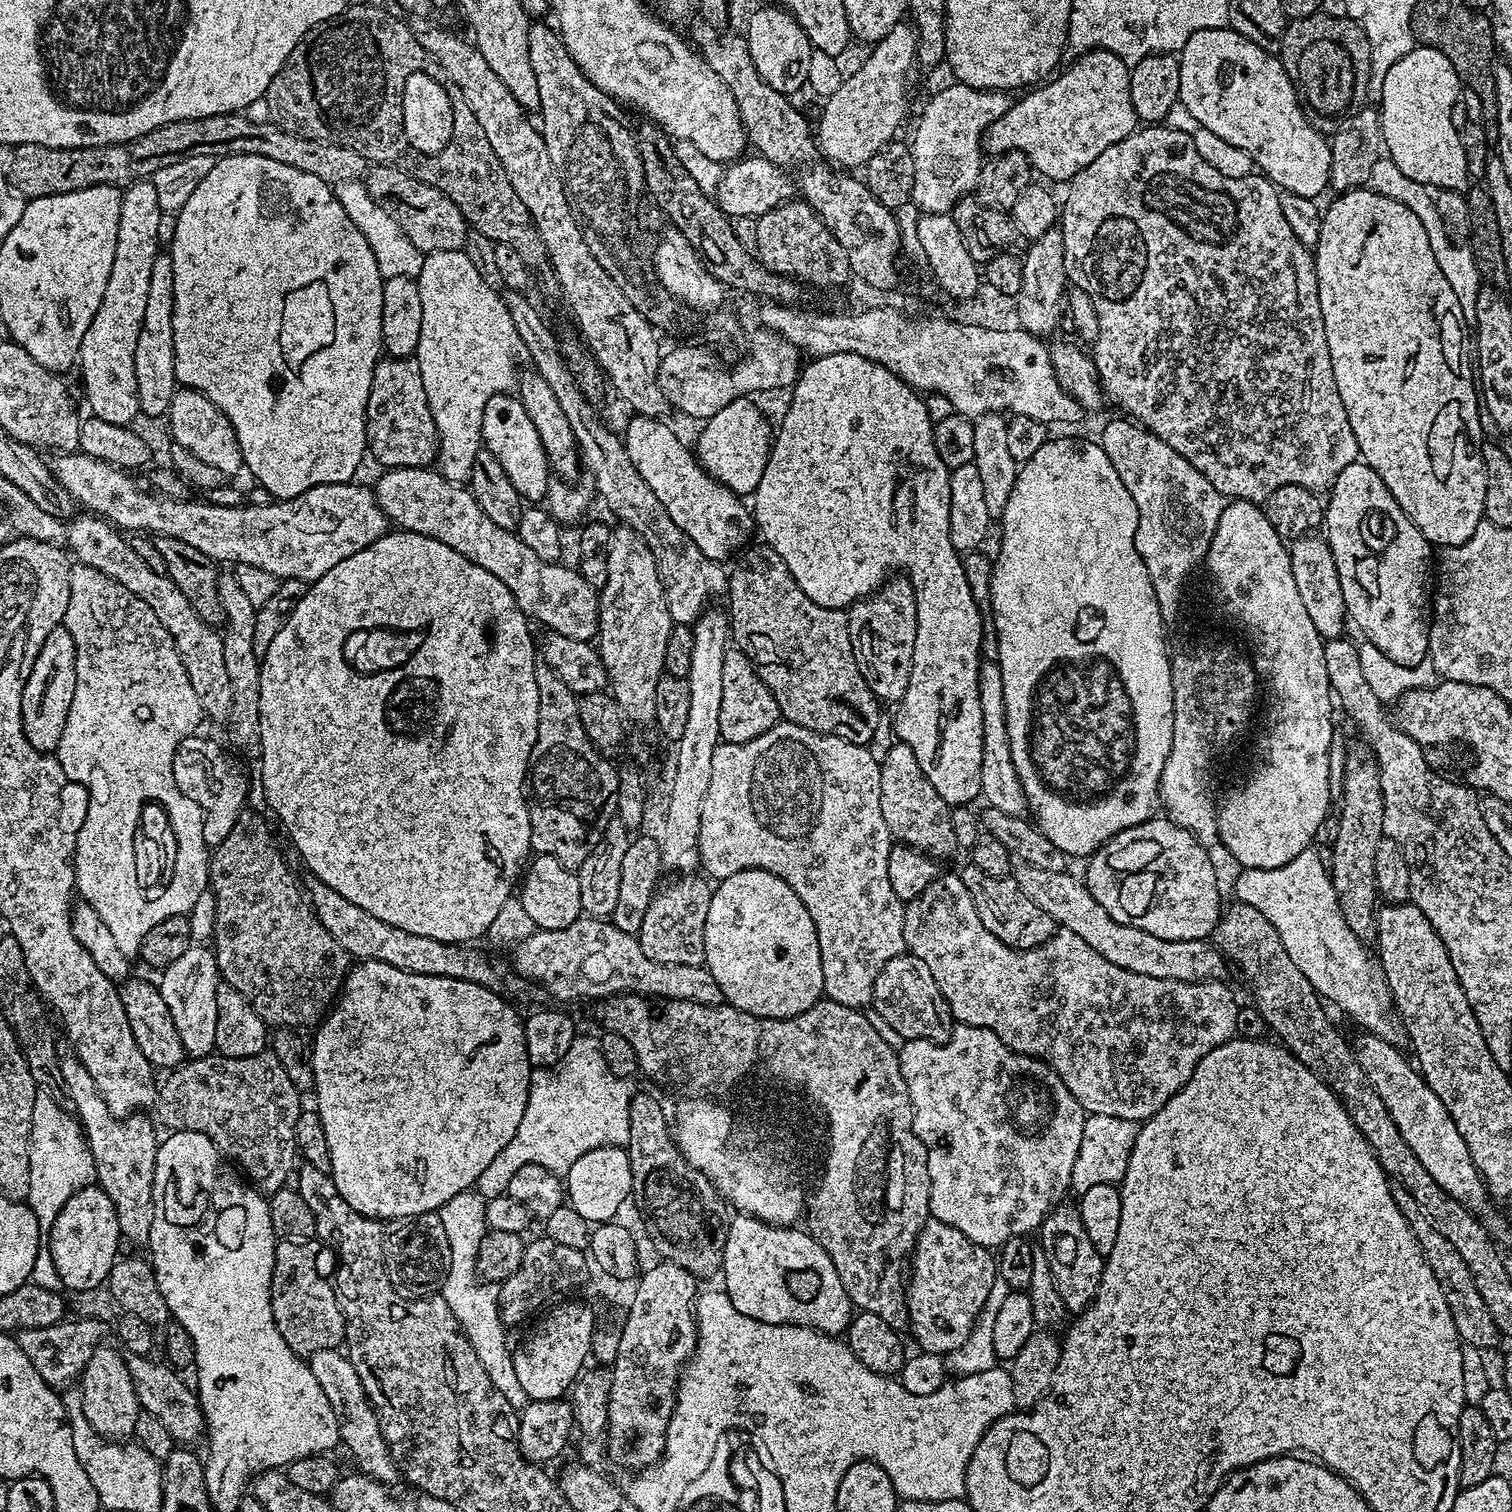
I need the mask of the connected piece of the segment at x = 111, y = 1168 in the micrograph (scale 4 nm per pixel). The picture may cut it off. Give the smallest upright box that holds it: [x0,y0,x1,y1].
[60,1054,158,1245]

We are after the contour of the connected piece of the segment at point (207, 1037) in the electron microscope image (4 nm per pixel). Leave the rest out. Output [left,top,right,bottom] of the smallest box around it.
[158,946,222,1058]

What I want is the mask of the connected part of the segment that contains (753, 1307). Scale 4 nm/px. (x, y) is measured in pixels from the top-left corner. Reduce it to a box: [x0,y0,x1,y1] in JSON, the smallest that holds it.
[722,1216,854,1338]

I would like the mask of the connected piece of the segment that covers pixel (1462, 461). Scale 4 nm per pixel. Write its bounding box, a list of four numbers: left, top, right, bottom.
[1314,186,1488,548]

